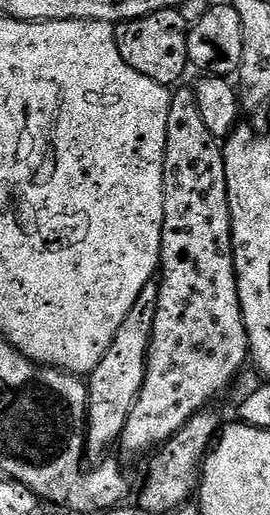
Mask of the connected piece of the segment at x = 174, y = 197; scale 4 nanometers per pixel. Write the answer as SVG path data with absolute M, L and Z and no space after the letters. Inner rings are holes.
M183 88L172 92L169 103L169 127L163 160L165 219L157 274L157 315L153 319L153 335L147 352L145 383L141 387L141 395L137 395L137 403L133 403L133 411L129 411L129 419L125 419L125 431L117 442L118 448L127 453L150 454L158 450L170 437L177 435L177 431L181 431L193 415L208 408L214 397L221 396L234 383L243 364L246 366L249 361L231 242L223 147L220 138L209 131L205 118L201 116L194 88Z

